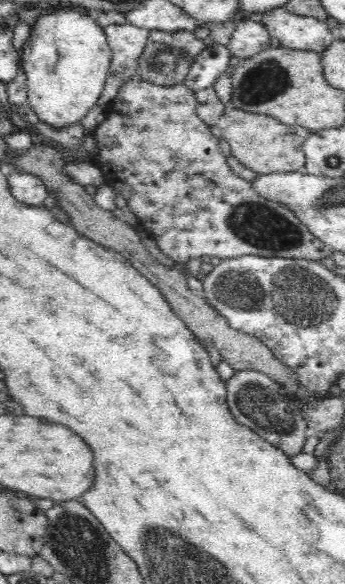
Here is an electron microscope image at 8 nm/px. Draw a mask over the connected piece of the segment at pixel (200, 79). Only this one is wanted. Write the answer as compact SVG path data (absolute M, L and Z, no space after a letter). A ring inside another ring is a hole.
M219 43L206 46L194 58L184 85L193 92L213 87L217 78L221 78L221 75L229 68L231 57L228 46Z

